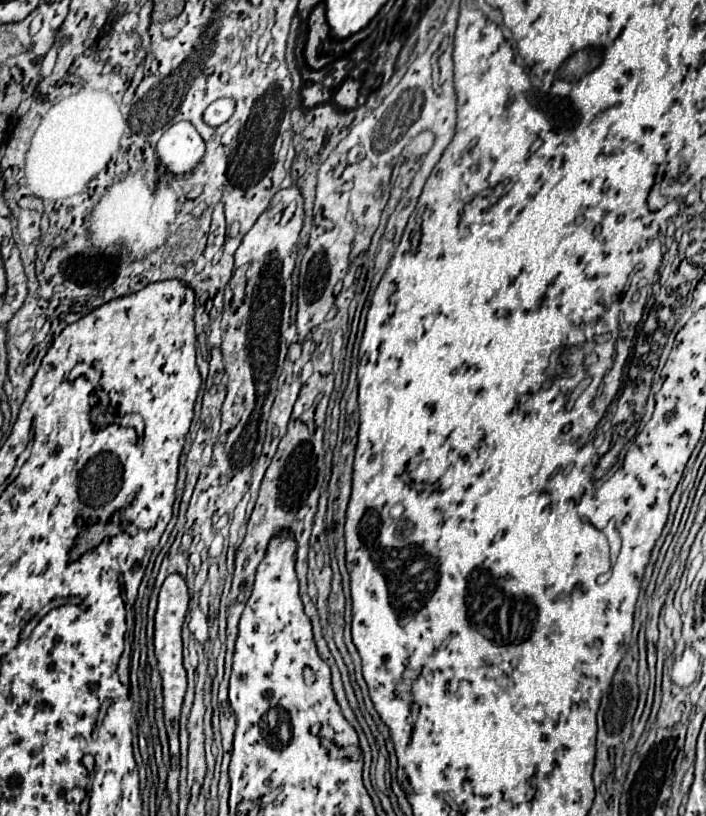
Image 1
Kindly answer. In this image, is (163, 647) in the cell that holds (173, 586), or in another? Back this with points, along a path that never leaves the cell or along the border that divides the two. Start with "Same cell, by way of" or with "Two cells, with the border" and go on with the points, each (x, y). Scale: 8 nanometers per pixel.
Same cell, by way of (179, 616), (160, 640)

